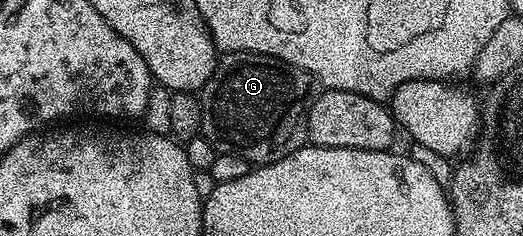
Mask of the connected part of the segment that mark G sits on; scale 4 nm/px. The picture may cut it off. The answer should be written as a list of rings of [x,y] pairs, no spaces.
[[[233,51],[224,54],[215,64],[213,77],[209,77],[209,81],[202,87],[201,94],[198,96],[198,101],[201,105],[201,135],[212,143],[217,152],[233,153],[237,157],[246,159],[248,164],[278,164],[280,159],[294,156],[295,152],[300,150],[308,142],[307,111],[311,107],[311,100],[313,98],[311,86],[313,86],[313,80],[309,72],[303,71],[299,67],[290,67],[288,63],[283,63],[279,59],[273,59],[270,55],[254,55],[253,53],[245,53],[244,51]]]

